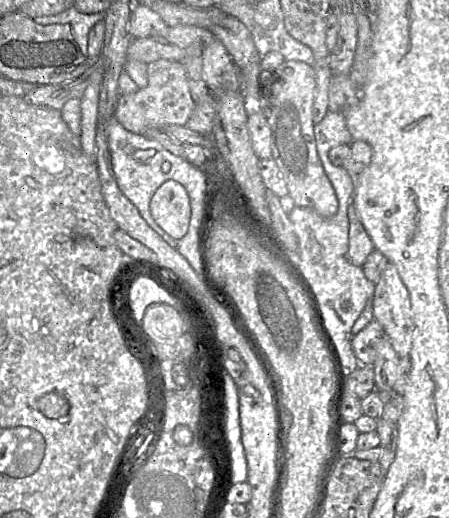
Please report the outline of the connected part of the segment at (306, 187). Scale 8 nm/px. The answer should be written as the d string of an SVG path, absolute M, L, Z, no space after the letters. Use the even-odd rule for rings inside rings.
M285 60L276 70L260 91L259 105L271 129L272 158L275 160L288 189L288 196L295 203L295 207L313 209L322 217L332 217L338 211L338 198L327 177L318 156L314 122L312 120L313 100L315 97L315 74L312 66L302 61Z

